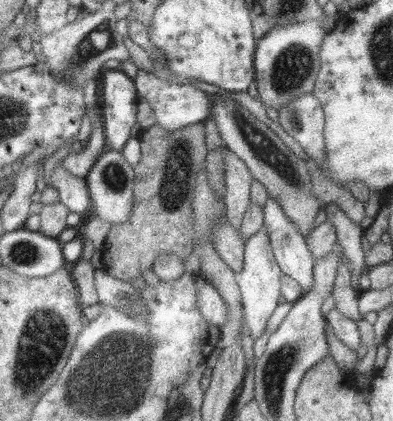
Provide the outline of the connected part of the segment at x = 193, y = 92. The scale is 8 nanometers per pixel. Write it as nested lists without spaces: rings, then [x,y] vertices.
[[[139,70],[134,79],[138,94],[146,98],[154,111],[156,122],[166,130],[174,132],[192,124],[198,124],[210,117],[213,100],[209,93],[205,93],[192,83],[178,83],[160,80],[158,75]]]

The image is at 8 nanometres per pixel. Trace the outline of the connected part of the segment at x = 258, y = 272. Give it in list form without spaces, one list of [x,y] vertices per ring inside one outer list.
[[[264,224],[256,234],[246,239],[243,270],[236,275],[241,290],[245,320],[254,340],[264,332],[268,319],[279,305],[282,274],[272,252],[267,226]]]

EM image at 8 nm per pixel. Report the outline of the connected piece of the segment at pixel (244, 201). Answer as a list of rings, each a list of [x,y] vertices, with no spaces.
[[[227,146],[225,148],[225,188],[226,192],[223,194],[223,203],[225,204],[225,214],[227,219],[235,226],[237,233],[239,232],[240,224],[242,224],[244,213],[251,204],[251,186],[253,183],[252,175],[246,166],[246,163],[234,152],[232,152]]]

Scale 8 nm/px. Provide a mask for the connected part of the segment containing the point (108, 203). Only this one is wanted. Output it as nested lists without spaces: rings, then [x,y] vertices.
[[[112,149],[102,153],[84,179],[89,188],[88,196],[92,199],[94,214],[112,225],[120,224],[130,216],[134,202],[135,170],[123,157],[122,152]]]

